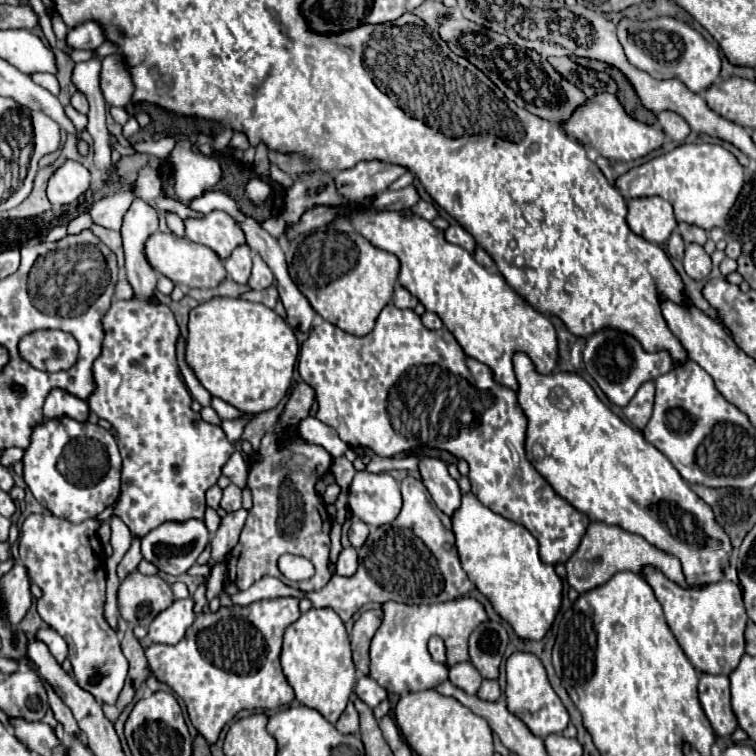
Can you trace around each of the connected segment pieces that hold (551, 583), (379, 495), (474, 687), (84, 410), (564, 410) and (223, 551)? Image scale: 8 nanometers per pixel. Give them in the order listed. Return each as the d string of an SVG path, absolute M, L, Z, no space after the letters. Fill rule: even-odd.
M467 493L461 497L461 507L451 517L453 533L455 533L455 547L459 553L459 561L471 579L475 587L493 603L495 611L515 629L515 633L521 639L541 639L551 623L555 621L555 615L561 607L563 597L563 583L557 577L553 565L545 565L537 555L537 539L519 523L509 521L497 513L493 513L489 507L485 507L473 493Z
M357 471L349 487L349 505L367 525L385 525L401 511L399 483L389 473Z
M457 663L449 669L449 681L469 695L477 695L483 677L471 663Z
M53 389L49 397L45 399L45 419L49 417L73 417L75 421L87 421L89 419L89 405L61 389Z
M521 351L513 355L513 369L519 385L517 403L527 419L527 459L555 493L591 521L617 525L675 555L691 585L721 581L723 557L731 551L729 537L715 523L711 507L691 491L671 461L641 431L635 431L599 401L581 375L559 371L543 375ZM535 443L545 449L541 461L531 453Z
M239 509L233 511L229 515L225 515L219 523L219 529L215 531L213 539L211 539L211 557L209 557L209 567L213 569L217 563L223 563L227 559L227 555L231 553L231 549L235 547L235 543L239 541L239 533L245 525L247 519L247 511Z

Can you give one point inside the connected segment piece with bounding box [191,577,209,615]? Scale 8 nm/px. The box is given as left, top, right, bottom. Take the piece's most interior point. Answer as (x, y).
(199, 599)

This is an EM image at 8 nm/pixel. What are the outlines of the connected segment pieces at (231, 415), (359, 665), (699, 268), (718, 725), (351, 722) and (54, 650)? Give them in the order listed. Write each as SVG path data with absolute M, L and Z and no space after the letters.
M211 397L211 407L217 411L217 415L219 415L221 419L237 419L237 417L241 417L241 413L239 413L233 405L225 403L225 401L219 399L219 397Z
M371 609L361 613L361 617L353 625L351 631L353 663L361 675L369 675L369 643L381 625L381 617L383 617L381 609Z
M691 243L691 245L685 247L683 267L685 267L685 273L687 273L691 279L703 281L703 279L707 279L707 275L711 273L711 257L703 251L701 245L693 245L693 243Z
M703 673L699 679L699 701L719 737L731 737L737 719L731 711L731 693L727 675Z
M349 701L347 709L343 711L343 715L335 723L335 727L341 733L359 733L359 715L357 715L357 709L355 709L353 701Z
M51 627L39 629L35 637L37 637L37 641L41 641L41 643L45 643L45 645L49 647L51 655L57 659L59 665L67 659L67 645L65 645L65 639L63 639L55 629L51 629Z

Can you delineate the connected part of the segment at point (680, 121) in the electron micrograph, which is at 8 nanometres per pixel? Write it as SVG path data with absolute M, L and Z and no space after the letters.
M661 111L661 113L657 115L657 121L659 121L659 125L663 127L665 135L671 137L671 139L675 139L675 141L679 141L679 143L683 143L685 137L691 133L689 123L687 123L681 115L677 115L677 113L673 113L673 111Z

